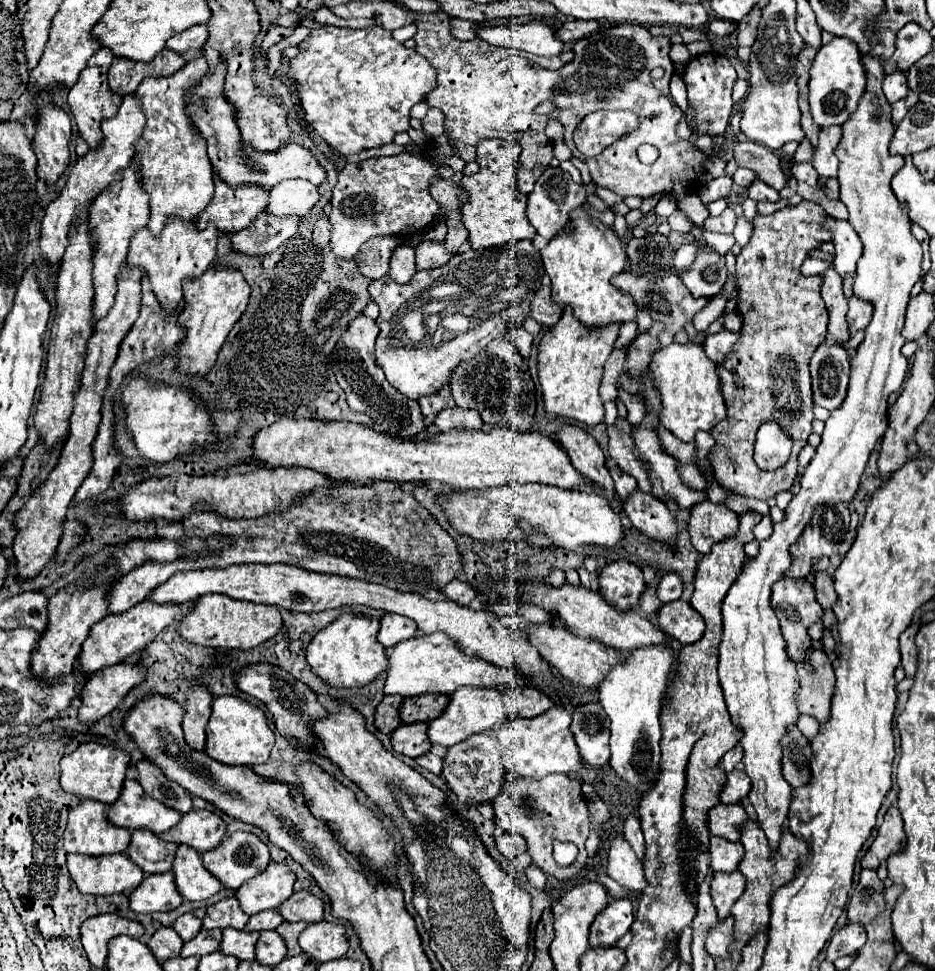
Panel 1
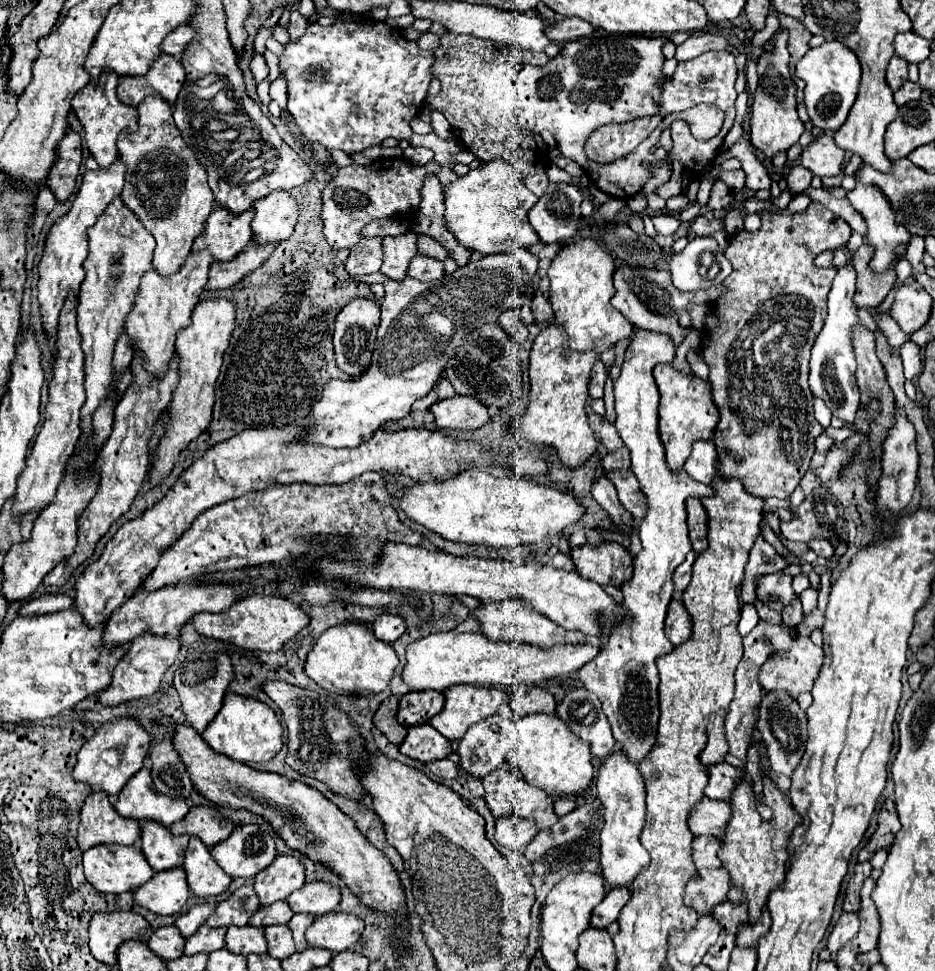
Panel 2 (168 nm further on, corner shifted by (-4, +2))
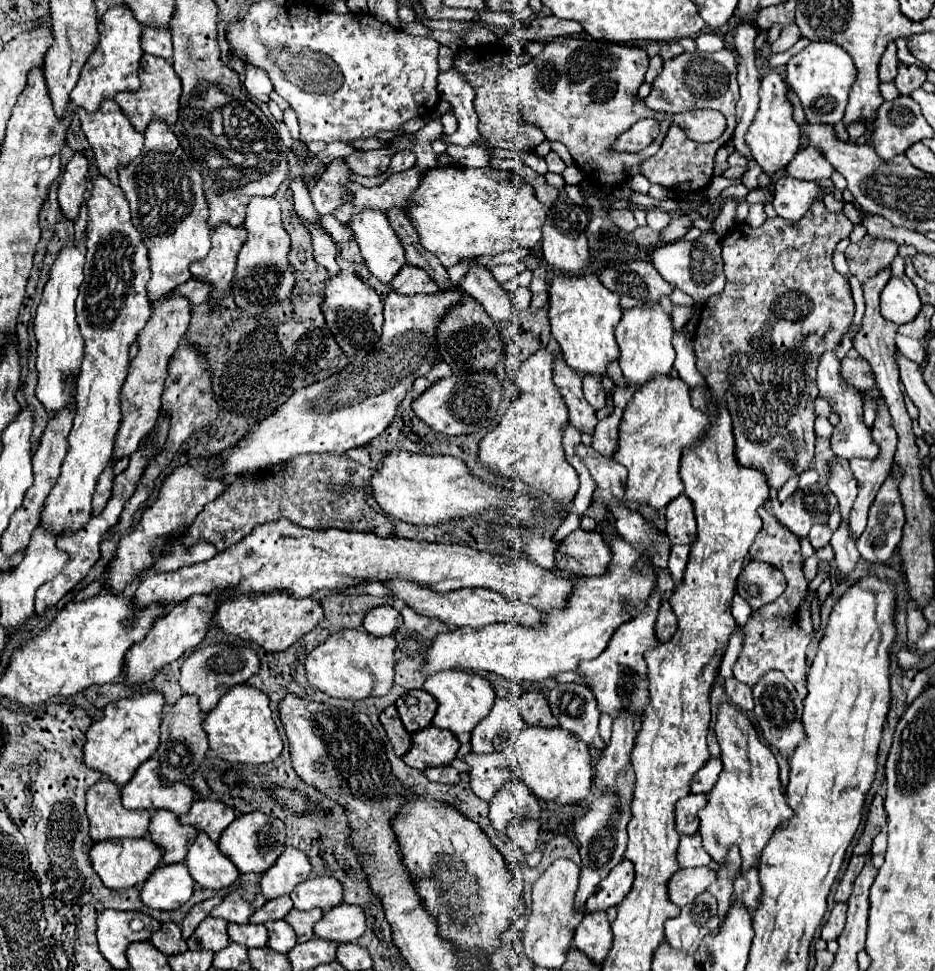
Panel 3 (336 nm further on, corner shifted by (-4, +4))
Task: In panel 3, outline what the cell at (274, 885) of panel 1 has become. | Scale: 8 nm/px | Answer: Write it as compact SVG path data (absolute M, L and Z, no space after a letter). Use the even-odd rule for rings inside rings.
M285 848L279 856L279 862L275 862L261 878L261 890L267 900L279 898L283 894L291 894L291 890L307 880L311 874L311 862L307 854L303 854L297 848Z

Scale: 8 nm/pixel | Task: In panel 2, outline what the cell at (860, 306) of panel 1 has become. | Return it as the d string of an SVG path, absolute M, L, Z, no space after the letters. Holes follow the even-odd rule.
M863 244L855 252L857 290L855 290L853 302L857 308L877 308L895 284L895 270L893 268L889 268L883 274L873 274L867 266L869 260L871 260L871 246Z

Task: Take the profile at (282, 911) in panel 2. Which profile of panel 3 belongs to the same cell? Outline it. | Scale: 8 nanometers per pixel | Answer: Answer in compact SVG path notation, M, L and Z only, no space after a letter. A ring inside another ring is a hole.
M279 896L275 900L269 900L263 908L259 908L253 916L251 916L251 924L263 924L269 920L281 920L285 918L293 908L293 900L289 896Z

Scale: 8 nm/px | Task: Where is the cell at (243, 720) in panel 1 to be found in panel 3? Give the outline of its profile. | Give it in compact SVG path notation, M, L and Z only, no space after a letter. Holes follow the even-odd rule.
M237 684L227 694L223 694L217 706L207 712L203 730L209 738L209 750L225 762L265 764L275 760L283 750L283 740L279 738L277 726L273 722L267 694L249 684Z

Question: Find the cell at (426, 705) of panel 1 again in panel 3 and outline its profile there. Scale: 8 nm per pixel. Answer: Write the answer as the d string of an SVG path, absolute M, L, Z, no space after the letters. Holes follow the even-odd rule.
M425 690L407 692L407 696L399 698L395 702L395 706L397 706L401 722L409 734L431 726L433 714L437 710L435 698L431 694L427 694Z

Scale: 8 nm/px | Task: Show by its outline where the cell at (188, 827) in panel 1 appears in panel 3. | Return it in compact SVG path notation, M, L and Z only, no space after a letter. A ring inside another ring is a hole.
M197 800L193 804L193 808L179 816L181 824L193 824L197 830L203 830L209 834L209 838L213 842L219 840L221 832L237 818L235 810L225 806L223 802L215 802L215 800Z

